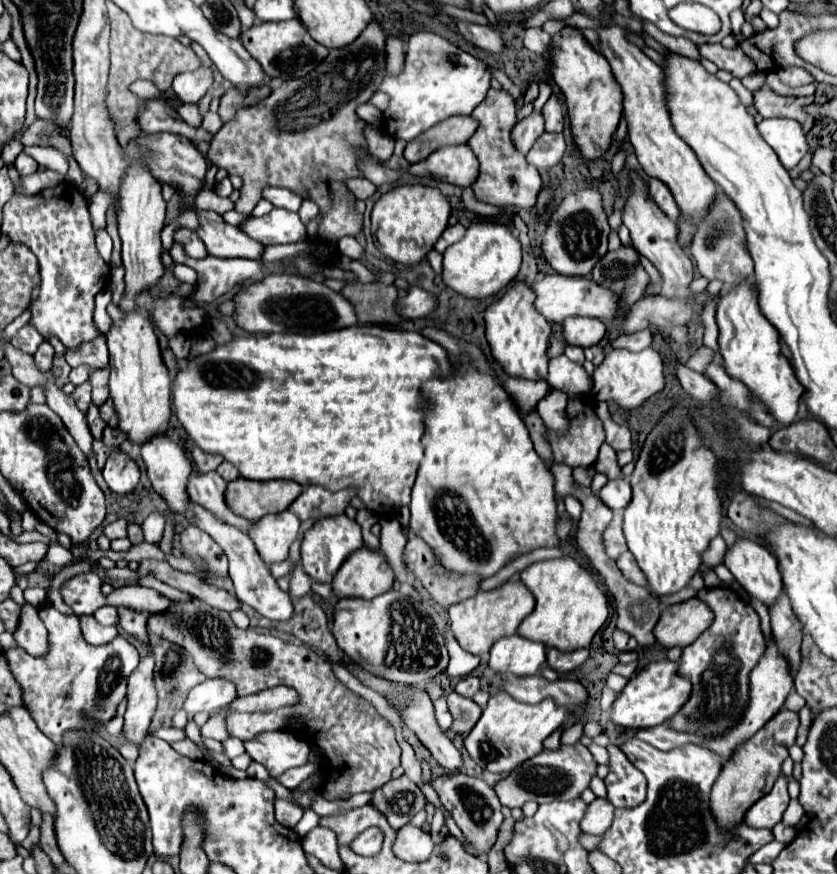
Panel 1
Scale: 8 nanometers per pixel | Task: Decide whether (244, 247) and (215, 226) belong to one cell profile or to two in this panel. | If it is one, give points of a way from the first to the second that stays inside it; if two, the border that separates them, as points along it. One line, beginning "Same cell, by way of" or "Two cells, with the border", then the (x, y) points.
Same cell, by way of (232, 247)

